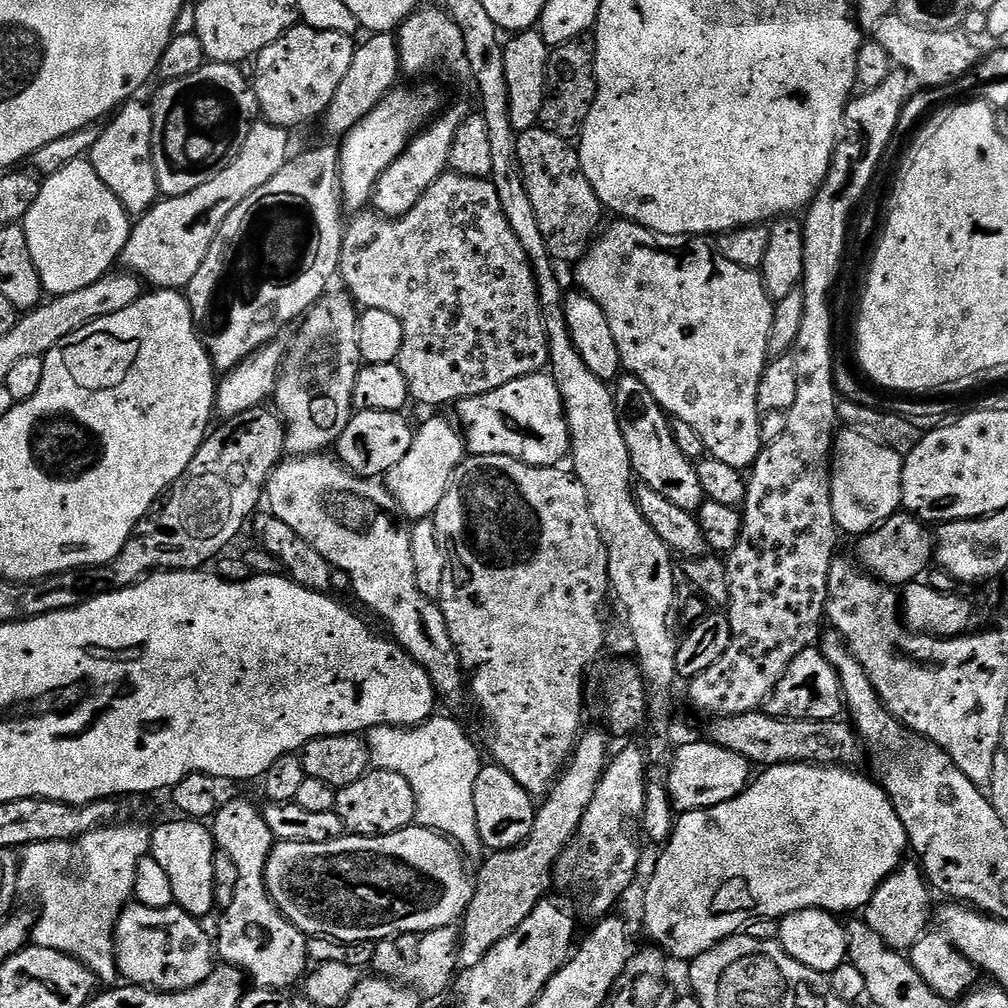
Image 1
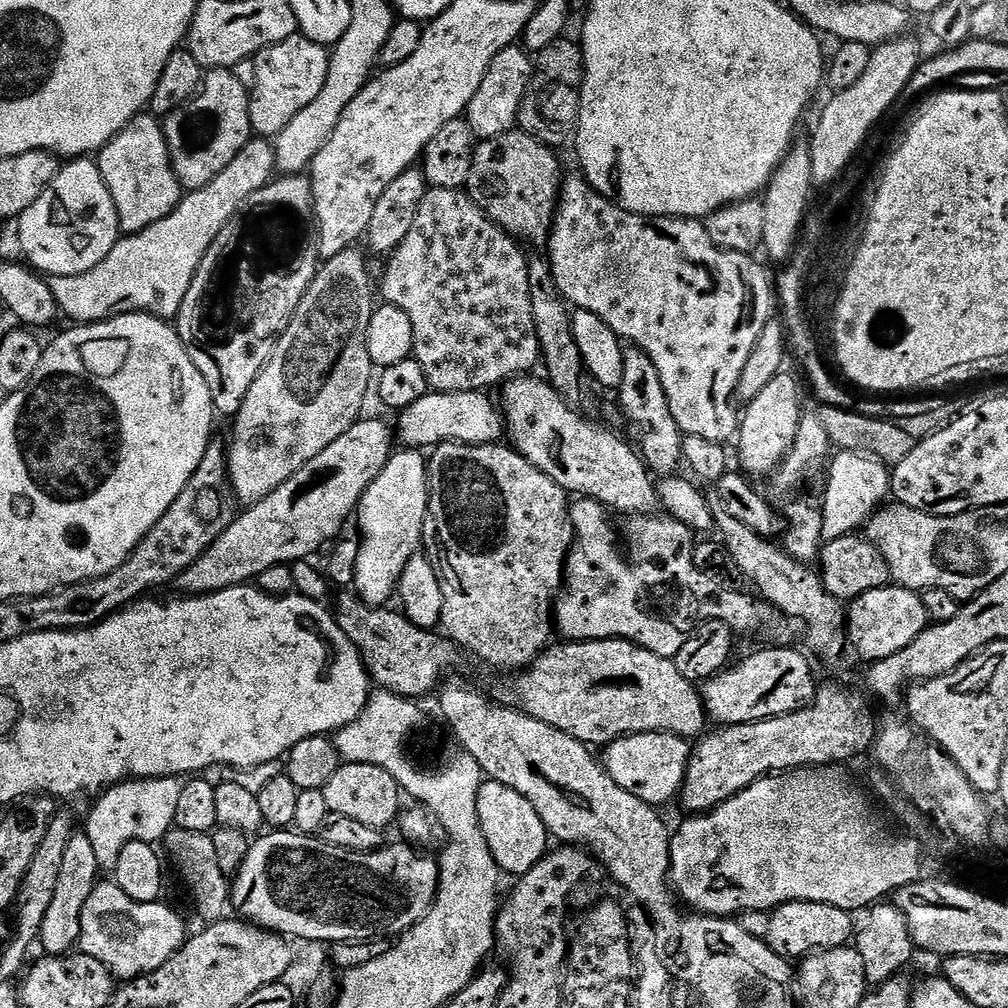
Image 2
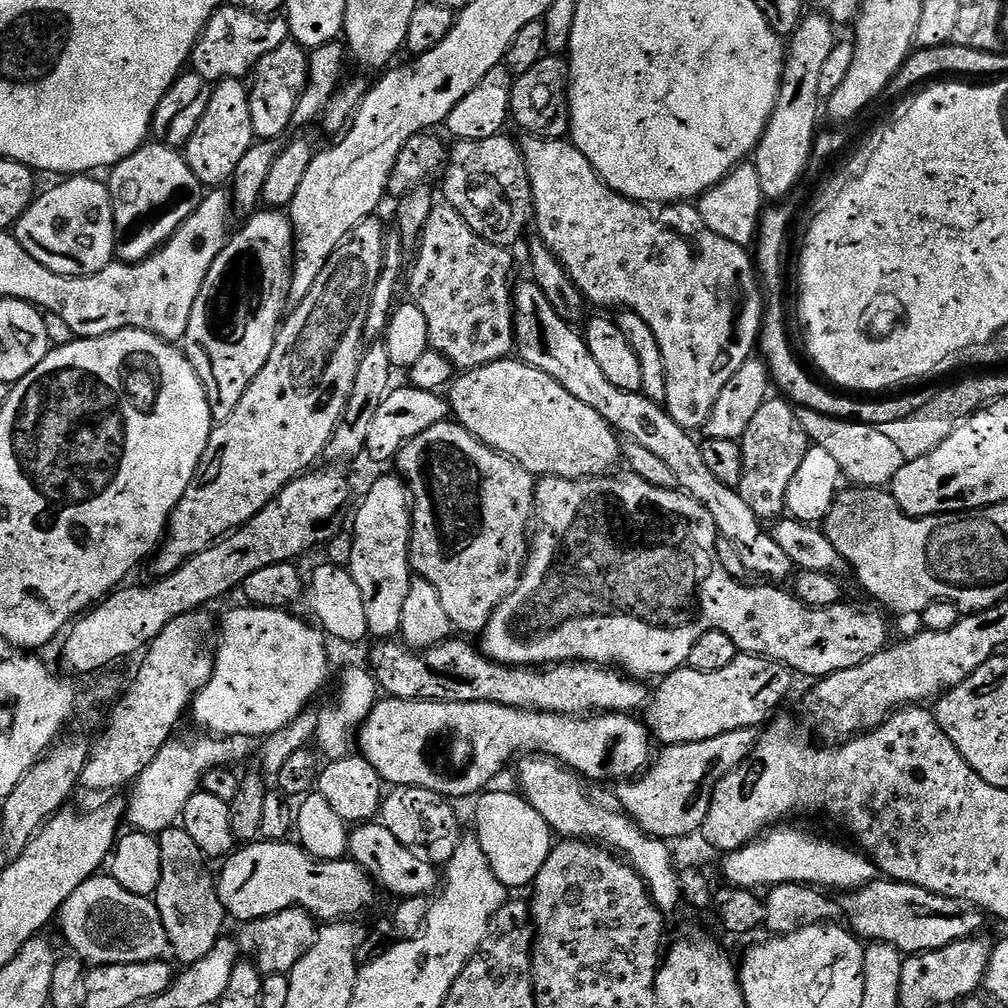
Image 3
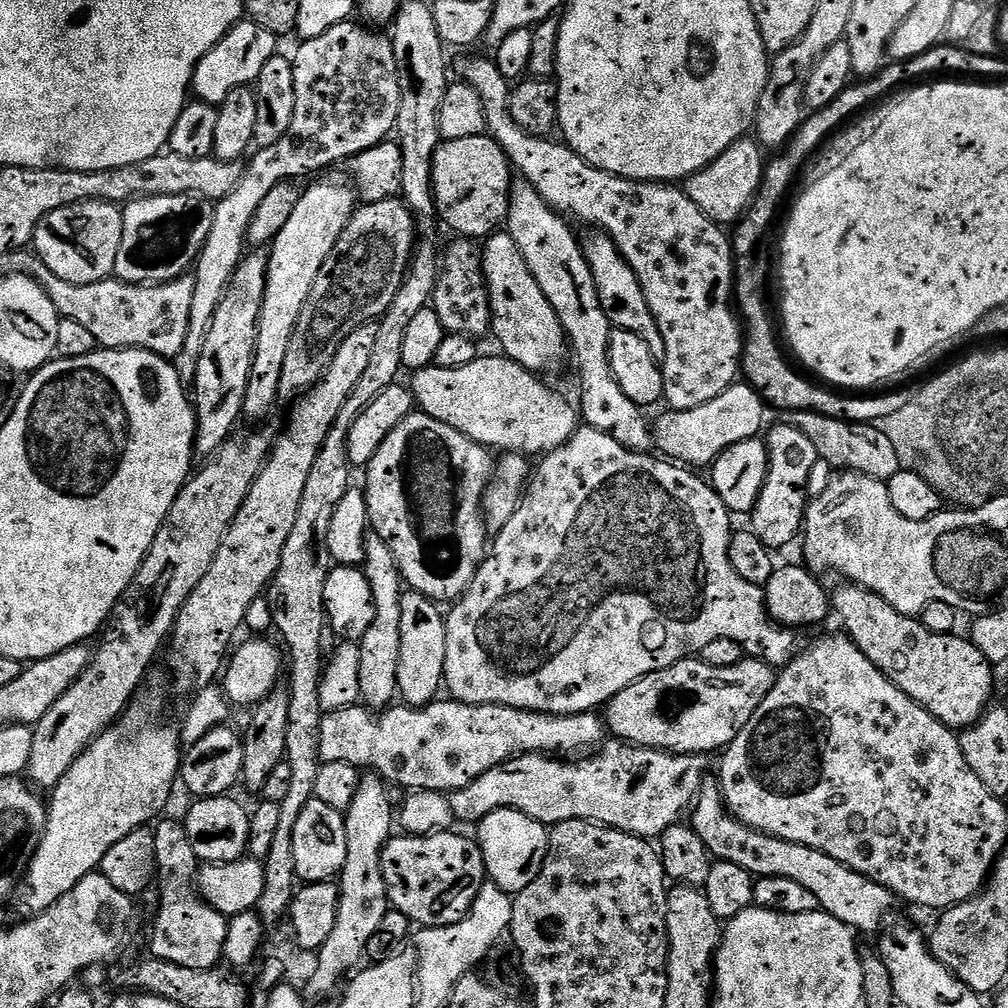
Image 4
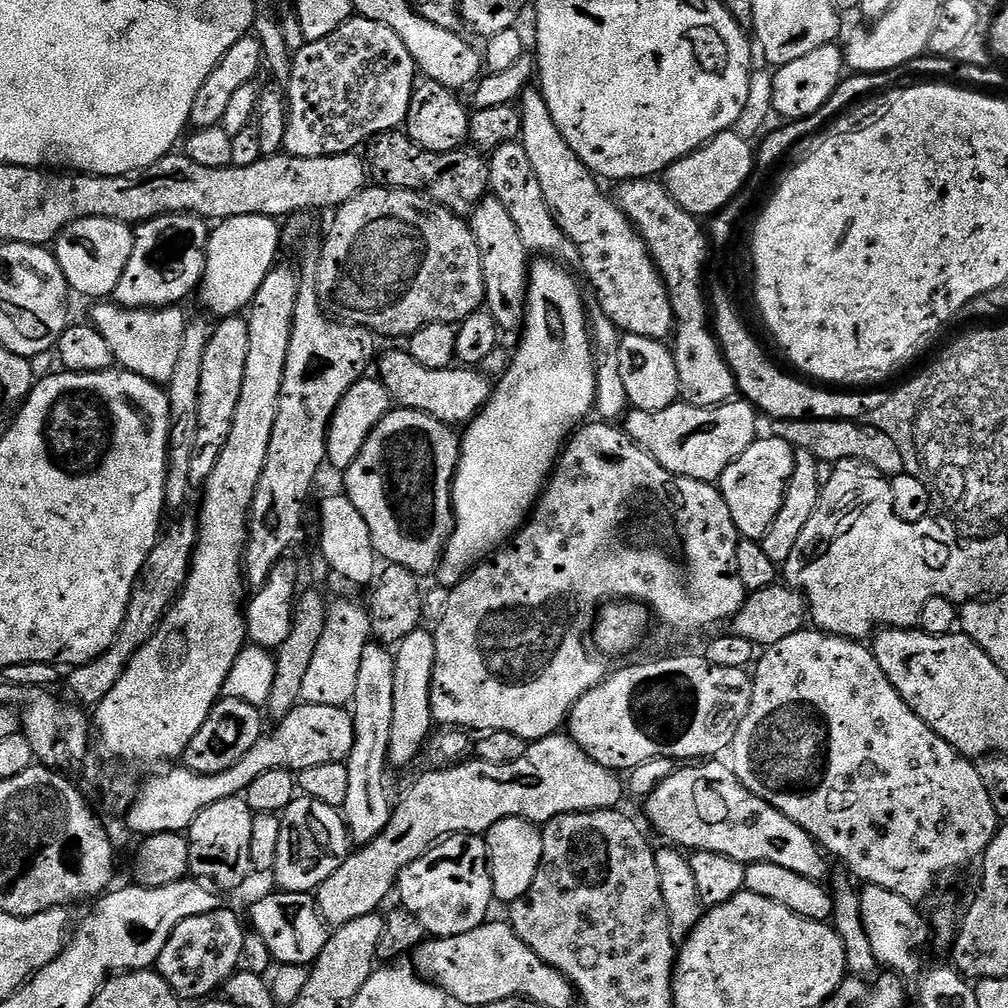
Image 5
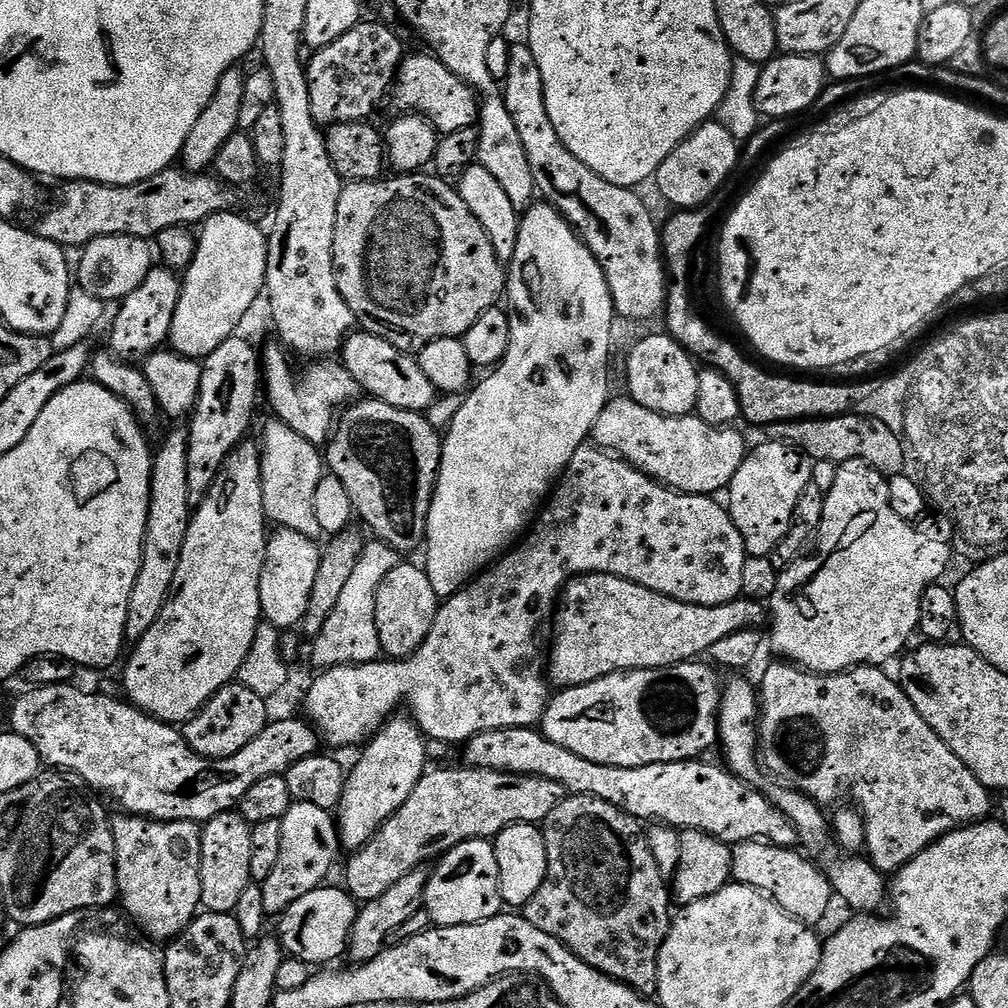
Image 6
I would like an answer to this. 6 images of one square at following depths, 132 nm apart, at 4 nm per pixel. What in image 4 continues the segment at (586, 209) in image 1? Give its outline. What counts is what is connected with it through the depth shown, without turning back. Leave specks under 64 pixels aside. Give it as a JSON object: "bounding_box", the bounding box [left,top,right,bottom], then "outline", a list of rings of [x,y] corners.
{"bounding_box":[432,134,514,238],"outline":[[[485,134],[474,138],[444,140],[436,148],[436,157],[432,160],[432,192],[436,196],[436,216],[444,219],[456,231],[457,237],[487,238],[505,227],[513,179],[514,169],[508,155],[491,136]]]}

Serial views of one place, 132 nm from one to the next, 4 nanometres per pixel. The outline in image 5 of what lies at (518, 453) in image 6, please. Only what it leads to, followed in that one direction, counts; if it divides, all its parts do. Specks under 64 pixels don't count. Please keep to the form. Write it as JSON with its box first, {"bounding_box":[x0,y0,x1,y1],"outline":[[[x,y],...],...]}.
{"bounding_box":[438,258,596,590],"outline":[[[551,258],[531,261],[528,269],[528,297],[516,357],[508,373],[500,381],[495,381],[488,403],[463,429],[460,465],[456,467],[456,480],[452,483],[456,529],[448,539],[438,569],[444,590],[451,590],[461,584],[477,564],[484,563],[489,556],[505,547],[524,527],[540,493],[546,487],[550,473],[555,469],[566,441],[593,415],[596,406],[596,355],[592,352],[590,314],[584,310],[584,296],[579,286],[566,271],[561,263]]]}

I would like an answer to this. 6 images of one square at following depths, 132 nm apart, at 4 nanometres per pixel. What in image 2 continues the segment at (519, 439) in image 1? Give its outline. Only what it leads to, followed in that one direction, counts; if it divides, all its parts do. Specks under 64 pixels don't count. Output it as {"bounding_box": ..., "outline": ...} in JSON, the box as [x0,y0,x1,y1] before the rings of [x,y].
{"bounding_box":[394,391,506,450],"outline":[[[428,391],[414,406],[406,406],[399,409],[400,421],[394,424],[394,432],[405,449],[408,450],[431,450],[437,444],[494,444],[503,437],[506,432],[506,425],[501,412],[491,400],[487,391],[483,392],[433,392]]]}

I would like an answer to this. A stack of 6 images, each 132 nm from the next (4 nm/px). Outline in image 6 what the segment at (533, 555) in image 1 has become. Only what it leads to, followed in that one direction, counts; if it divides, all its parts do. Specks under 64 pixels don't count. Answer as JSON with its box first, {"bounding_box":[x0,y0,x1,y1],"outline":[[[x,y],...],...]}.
{"bounding_box":[326,398,441,554],"outline":[[[360,398],[339,413],[326,445],[327,467],[346,486],[353,513],[364,519],[375,539],[401,554],[425,543],[441,443],[441,433],[427,415],[407,412],[381,400]]]}

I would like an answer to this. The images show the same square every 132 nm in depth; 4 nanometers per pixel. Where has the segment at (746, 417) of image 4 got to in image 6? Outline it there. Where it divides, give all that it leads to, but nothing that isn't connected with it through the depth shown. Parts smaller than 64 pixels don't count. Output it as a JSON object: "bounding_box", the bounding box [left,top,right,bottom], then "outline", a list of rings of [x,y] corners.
{"bounding_box":[591,394,744,496],"outline":[[[621,394],[609,399],[592,430],[591,439],[604,451],[632,464],[659,484],[685,494],[712,496],[727,489],[744,461],[744,436],[738,429],[736,426],[710,426],[710,422],[702,422],[702,418],[695,414],[654,414],[654,410],[646,410],[646,406],[638,406],[631,396]]]}

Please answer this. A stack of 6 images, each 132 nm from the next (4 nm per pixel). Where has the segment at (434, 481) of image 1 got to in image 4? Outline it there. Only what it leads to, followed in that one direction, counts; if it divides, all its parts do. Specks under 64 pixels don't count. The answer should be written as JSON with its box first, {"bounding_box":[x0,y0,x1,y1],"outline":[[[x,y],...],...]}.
{"bounding_box":[358,534,406,710],"outline":[[[374,534],[369,535],[366,542],[366,554],[362,571],[369,580],[374,600],[374,622],[360,641],[362,666],[358,666],[358,686],[360,700],[369,709],[383,710],[397,699],[398,693],[398,650],[402,650],[402,596],[406,588],[398,566],[394,562],[394,554]]]}

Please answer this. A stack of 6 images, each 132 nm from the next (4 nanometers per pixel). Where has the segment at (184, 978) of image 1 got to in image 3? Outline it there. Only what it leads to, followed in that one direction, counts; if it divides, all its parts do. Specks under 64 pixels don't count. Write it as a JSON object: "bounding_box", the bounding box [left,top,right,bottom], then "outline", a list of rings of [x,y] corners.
{"bounding_box":[59,874,169,966],"outline":[[[97,874],[82,882],[61,906],[59,924],[65,942],[73,948],[71,951],[92,966],[150,962],[169,951],[166,930],[154,900],[123,889],[111,874]]]}

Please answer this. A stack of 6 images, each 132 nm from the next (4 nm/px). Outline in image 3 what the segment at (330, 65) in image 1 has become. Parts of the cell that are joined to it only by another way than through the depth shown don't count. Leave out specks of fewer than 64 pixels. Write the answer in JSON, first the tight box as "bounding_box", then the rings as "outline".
{"bounding_box":[250,38,309,141],"outline":[[[289,38],[256,64],[250,76],[250,122],[257,141],[276,140],[293,127],[294,110],[308,85],[309,53],[296,40]]]}

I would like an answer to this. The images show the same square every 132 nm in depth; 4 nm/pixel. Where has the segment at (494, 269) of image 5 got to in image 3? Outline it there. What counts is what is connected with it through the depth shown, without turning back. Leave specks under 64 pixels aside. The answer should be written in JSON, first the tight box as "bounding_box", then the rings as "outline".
{"bounding_box":[512,283,794,582],"outline":[[[517,283],[512,293],[512,305],[516,307],[515,351],[518,353],[519,359],[546,374],[550,374],[550,378],[554,378],[554,382],[566,386],[566,390],[570,390],[570,394],[574,394],[574,398],[578,398],[578,402],[586,402],[586,406],[598,410],[598,414],[602,414],[604,421],[610,427],[615,428],[617,433],[629,438],[633,443],[646,446],[646,450],[650,450],[650,454],[662,458],[662,462],[666,462],[666,466],[670,466],[670,470],[674,470],[677,485],[688,495],[694,497],[702,506],[706,506],[710,518],[714,518],[717,533],[730,538],[730,542],[734,542],[740,549],[749,573],[757,572],[758,575],[765,576],[768,579],[765,581],[768,582],[784,582],[780,580],[788,579],[791,581],[794,576],[794,565],[790,562],[790,558],[786,558],[782,546],[778,546],[778,542],[774,542],[771,531],[761,522],[758,514],[754,514],[754,510],[750,510],[750,506],[746,506],[740,491],[733,485],[722,482],[716,477],[714,470],[710,470],[710,466],[706,466],[706,458],[702,458],[701,441],[699,439],[696,441],[692,437],[695,435],[689,429],[678,426],[678,422],[674,422],[674,418],[670,418],[668,409],[663,404],[654,403],[649,396],[644,395],[643,391],[618,390],[618,386],[614,386],[614,382],[610,382],[610,378],[606,378],[606,374],[602,374],[598,361],[595,360],[594,354],[590,354],[588,342],[583,335],[579,331],[575,332],[568,325],[571,323],[558,314],[558,310],[550,302],[550,298],[546,298],[546,294],[542,294],[542,290],[536,283],[527,283]]]}

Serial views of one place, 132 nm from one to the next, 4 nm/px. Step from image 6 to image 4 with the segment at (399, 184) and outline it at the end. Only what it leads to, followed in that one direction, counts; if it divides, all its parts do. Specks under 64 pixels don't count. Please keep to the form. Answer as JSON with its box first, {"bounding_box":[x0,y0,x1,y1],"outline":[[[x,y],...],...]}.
{"bounding_box":[281,199,418,398],"outline":[[[403,199],[361,203],[357,207],[348,220],[346,230],[342,230],[338,242],[330,250],[326,262],[322,262],[322,270],[318,270],[318,278],[314,278],[314,290],[310,290],[310,298],[306,298],[306,306],[302,306],[298,326],[294,326],[290,347],[286,350],[286,362],[282,365],[281,397],[296,398],[314,387],[324,376],[330,362],[334,362],[334,354],[338,354],[338,346],[342,346],[345,338],[354,334],[354,330],[358,330],[363,324],[379,321],[386,310],[390,310],[390,302],[394,302],[394,294],[398,294],[404,275],[408,273],[417,243],[418,224]]]}

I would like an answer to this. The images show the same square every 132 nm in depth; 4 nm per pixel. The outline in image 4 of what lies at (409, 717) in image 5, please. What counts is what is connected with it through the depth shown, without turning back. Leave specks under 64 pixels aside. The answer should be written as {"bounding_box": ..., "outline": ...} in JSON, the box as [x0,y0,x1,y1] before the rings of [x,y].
{"bounding_box":[398,591,446,708],"outline":[[[405,591],[402,596],[402,650],[398,650],[398,686],[399,699],[409,708],[423,708],[441,695],[444,682],[444,663],[446,662],[446,619],[440,612],[441,605],[420,592]]]}

